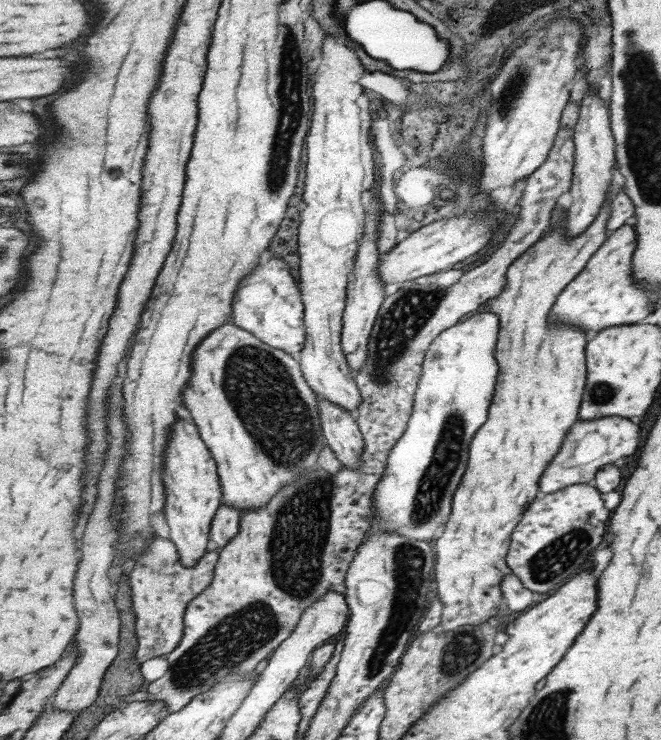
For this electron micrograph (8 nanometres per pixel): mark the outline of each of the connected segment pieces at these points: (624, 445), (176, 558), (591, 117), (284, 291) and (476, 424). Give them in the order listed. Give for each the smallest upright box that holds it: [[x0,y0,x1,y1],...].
[[540,416,639,495],[128,538,220,662],[567,89,616,238],[235,252,307,357],[363,309,501,541]]

